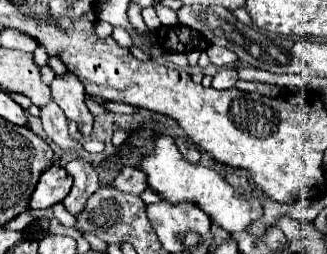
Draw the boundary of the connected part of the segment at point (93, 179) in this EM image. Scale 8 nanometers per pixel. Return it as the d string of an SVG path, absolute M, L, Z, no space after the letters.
M76 158L68 162L66 170L74 176L74 186L70 194L62 200L62 204L72 216L78 216L84 210L88 198L100 188L100 176L96 172L96 166L86 158Z

